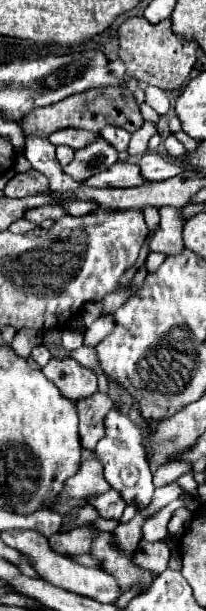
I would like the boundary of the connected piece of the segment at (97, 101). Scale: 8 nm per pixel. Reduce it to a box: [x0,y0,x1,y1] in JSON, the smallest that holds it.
[21,87,143,137]

